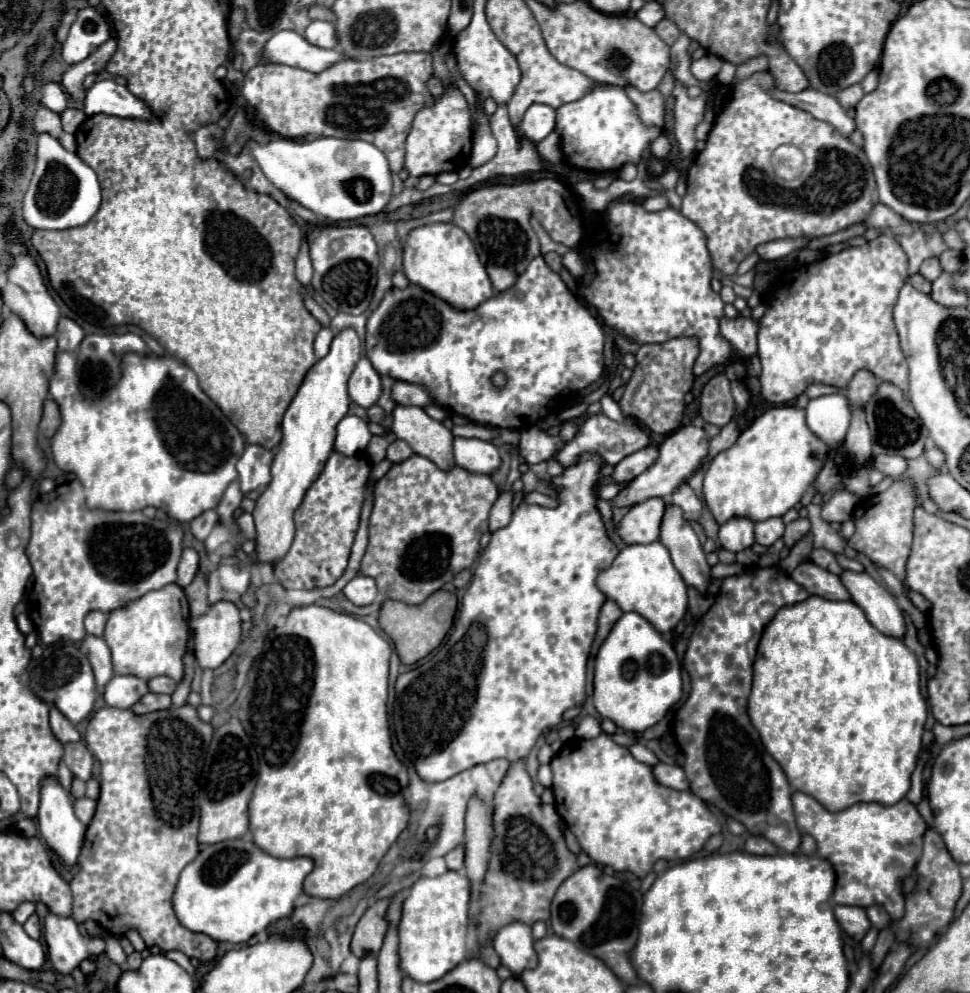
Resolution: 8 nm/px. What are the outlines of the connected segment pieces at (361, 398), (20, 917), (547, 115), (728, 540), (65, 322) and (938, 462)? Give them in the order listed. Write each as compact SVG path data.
M362 357L358 361L354 373L350 375L348 395L354 403L358 403L364 409L374 405L378 401L378 397L382 395L380 375L376 373L376 369L370 365L370 361L366 357Z
M24 902L22 903L15 911L12 913L12 919L16 921L16 923L24 923L30 915L35 913L36 904L32 902Z
M532 105L518 125L518 129L534 143L540 143L544 137L548 137L548 133L554 127L556 127L556 111L548 105Z
M730 519L728 523L720 525L718 531L718 543L720 547L732 551L732 553L740 553L748 547L752 547L754 543L754 523L750 519Z
M60 317L56 327L56 339L60 351L76 351L84 339L84 329L70 317Z
M930 445L930 447L924 451L924 455L926 455L928 463L930 463L936 471L940 471L940 469L944 467L944 463L946 463L946 459L944 459L944 451L938 449L936 445Z

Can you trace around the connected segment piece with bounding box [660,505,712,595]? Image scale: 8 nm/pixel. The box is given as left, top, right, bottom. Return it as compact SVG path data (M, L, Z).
M668 505L664 513L660 541L670 551L674 567L678 569L686 585L696 589L700 595L706 595L708 585L712 581L706 553L702 551L698 535L682 517L682 511L674 505Z

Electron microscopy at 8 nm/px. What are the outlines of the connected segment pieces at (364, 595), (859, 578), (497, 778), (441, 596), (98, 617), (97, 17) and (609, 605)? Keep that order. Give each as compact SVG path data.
M356 575L344 587L344 595L354 605L370 605L376 599L376 581L366 575Z
M844 571L840 579L848 587L854 603L864 609L868 621L880 633L894 639L906 637L904 615L884 585L880 585L868 573L854 573L854 571Z
M494 759L494 761L490 761L490 763L486 765L486 769L488 769L490 777L494 779L494 783L500 785L502 779L506 777L508 769L510 769L510 761L506 761L506 759Z
M440 589L432 593L422 605L416 605L416 607L400 601L392 601L392 599L384 601L380 609L380 627L394 641L400 661L406 665L412 665L422 657L426 657L444 641L446 633L454 623L454 613L456 613L456 595Z
M92 611L86 615L86 635L96 635L96 637L102 637L102 631L104 631L104 623L106 623L106 613L100 613L100 611Z
M92 7L80 9L74 23L70 25L68 37L62 47L62 59L68 65L80 63L96 47L100 47L110 37L108 21Z
M606 601L602 605L600 617L598 617L598 633L596 633L596 639L594 639L594 645L592 645L592 655L596 655L596 651L600 649L600 645L604 643L610 629L614 627L614 623L620 619L620 615L622 615L622 611L614 601Z

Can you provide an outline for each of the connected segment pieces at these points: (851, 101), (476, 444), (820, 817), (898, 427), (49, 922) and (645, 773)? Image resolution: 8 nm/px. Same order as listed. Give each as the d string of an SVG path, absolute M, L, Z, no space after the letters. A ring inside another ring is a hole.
M860 85L846 87L844 91L840 91L840 93L838 93L838 99L840 99L840 103L842 103L842 107L844 107L844 109L854 107L862 97L864 97L864 91L862 91L862 87L860 87Z
M454 437L454 461L458 467L464 467L472 473L486 473L492 475L500 467L498 447L488 441L480 439L466 439Z
M794 793L792 803L800 833L812 835L818 845L818 855L836 867L834 903L858 907L882 905L892 919L900 919L904 915L902 883L912 875L920 859L922 839L928 829L916 805L908 799L902 799L892 807L856 803L840 813L830 813L804 793Z
M880 381L876 395L870 399L870 403L866 407L866 419L868 419L870 431L872 431L874 455L886 453L886 455L902 455L906 459L914 459L914 457L922 455L924 445L928 441L928 429L922 425L910 399L896 385Z
M48 913L44 919L44 939L48 945L48 957L58 973L70 973L90 955L100 955L106 949L102 938L86 938L80 935L72 917Z
M600 733L596 739L572 737L552 759L550 767L554 773L552 791L556 795L556 811L576 835L582 851L588 853L594 863L608 865L614 871L632 871L638 877L646 877L652 865L660 859L690 859L712 835L720 833L722 829L716 815L700 797L696 797L692 791L676 791L660 785L650 765L636 761L626 747L616 745L606 733Z

